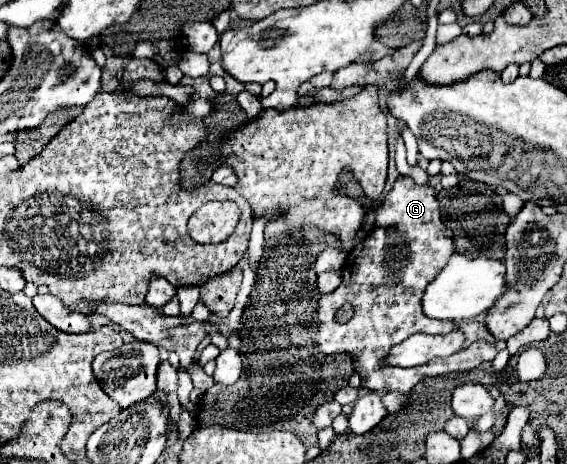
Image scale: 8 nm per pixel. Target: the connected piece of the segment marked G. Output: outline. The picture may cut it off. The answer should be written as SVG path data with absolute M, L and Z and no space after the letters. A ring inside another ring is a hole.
M410 176L400 178L376 212L374 232L350 250L342 268L342 284L334 292L322 294L318 300L314 348L326 356L348 352L354 360L354 370L362 378L362 388L374 392L410 392L426 376L468 372L498 354L494 344L476 340L464 348L462 354L430 360L418 368L396 368L388 364L386 356L392 346L404 338L416 332L447 334L455 327L450 321L428 318L422 310L426 286L440 274L454 252L452 230L444 226L434 194L430 186L420 186ZM344 302L352 304L354 316L350 322L342 324L336 322L334 314Z

